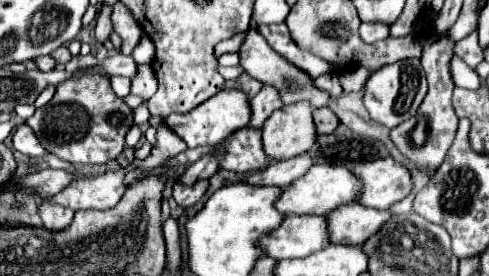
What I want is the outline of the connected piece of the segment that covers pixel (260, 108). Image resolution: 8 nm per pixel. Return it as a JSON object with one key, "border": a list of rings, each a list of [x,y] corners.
{"border":[[[264,85],[260,93],[252,99],[252,109],[254,117],[250,121],[250,127],[262,127],[264,121],[272,115],[274,109],[280,109],[284,103],[278,97],[278,91],[272,85]]]}

